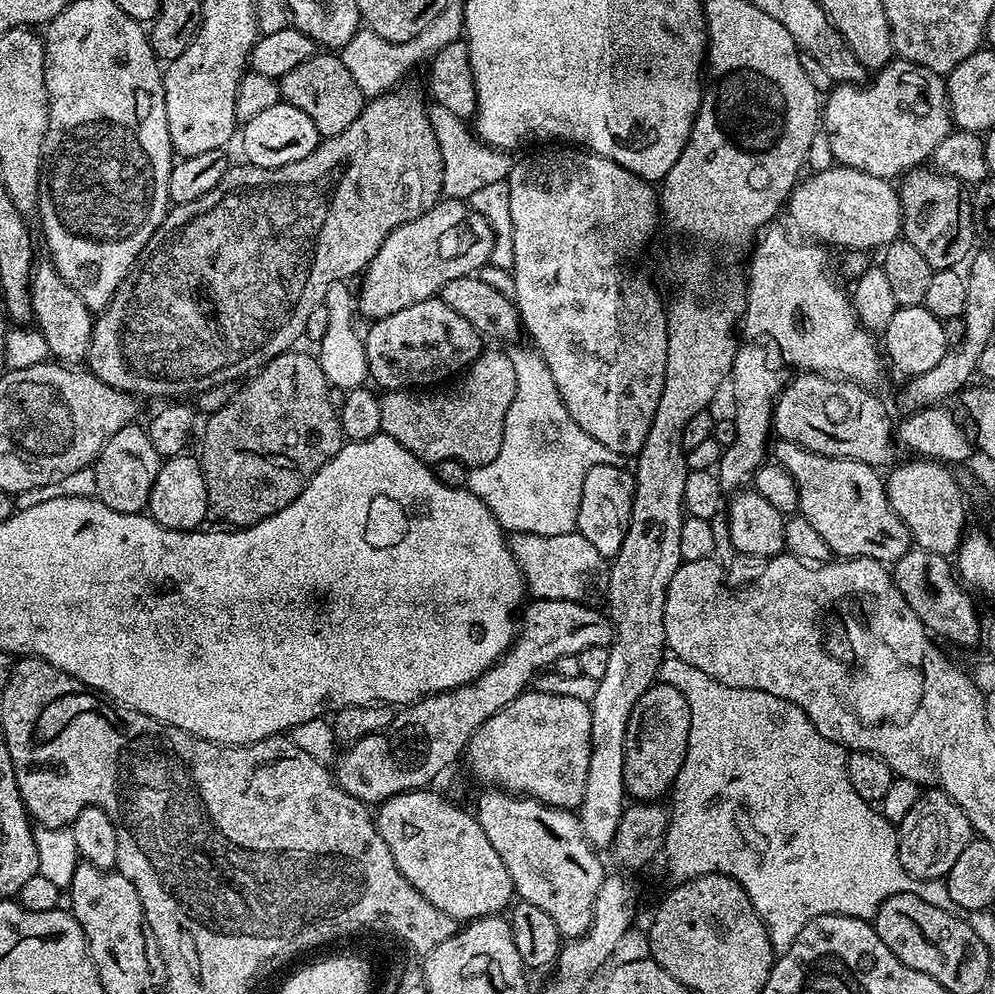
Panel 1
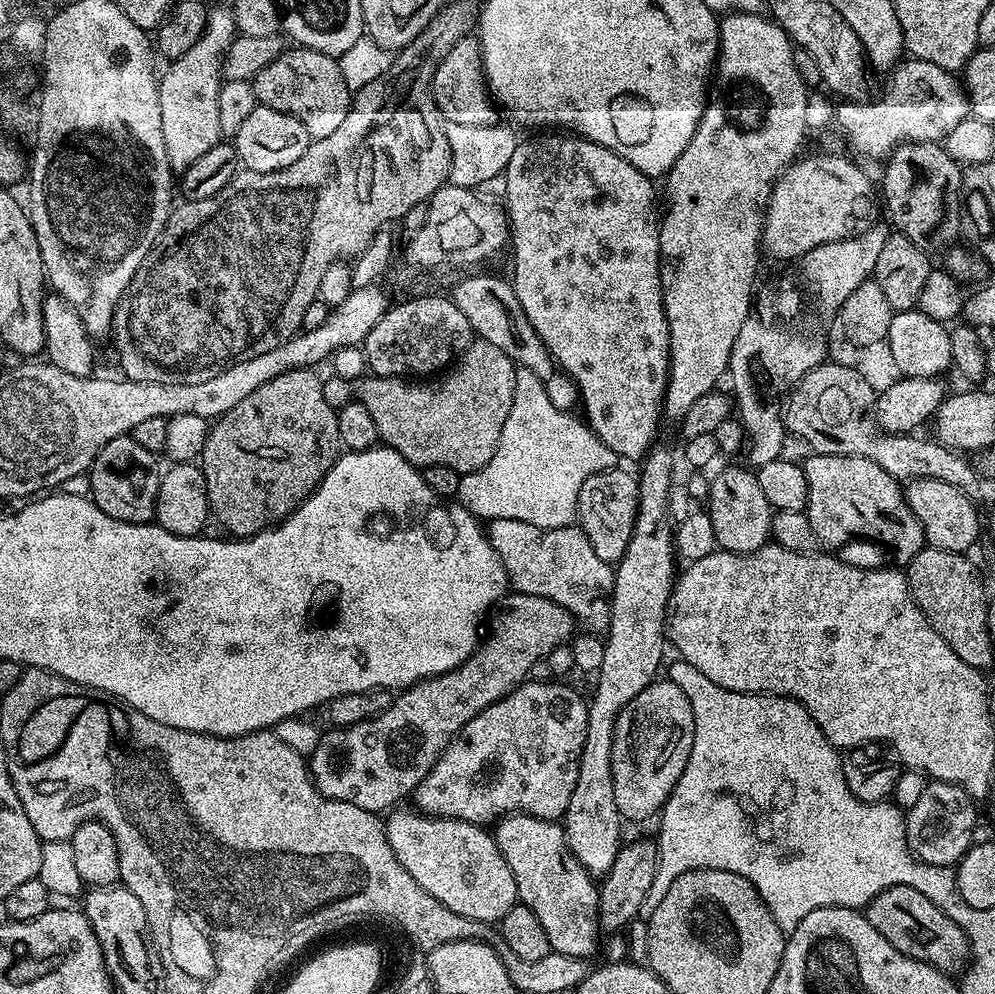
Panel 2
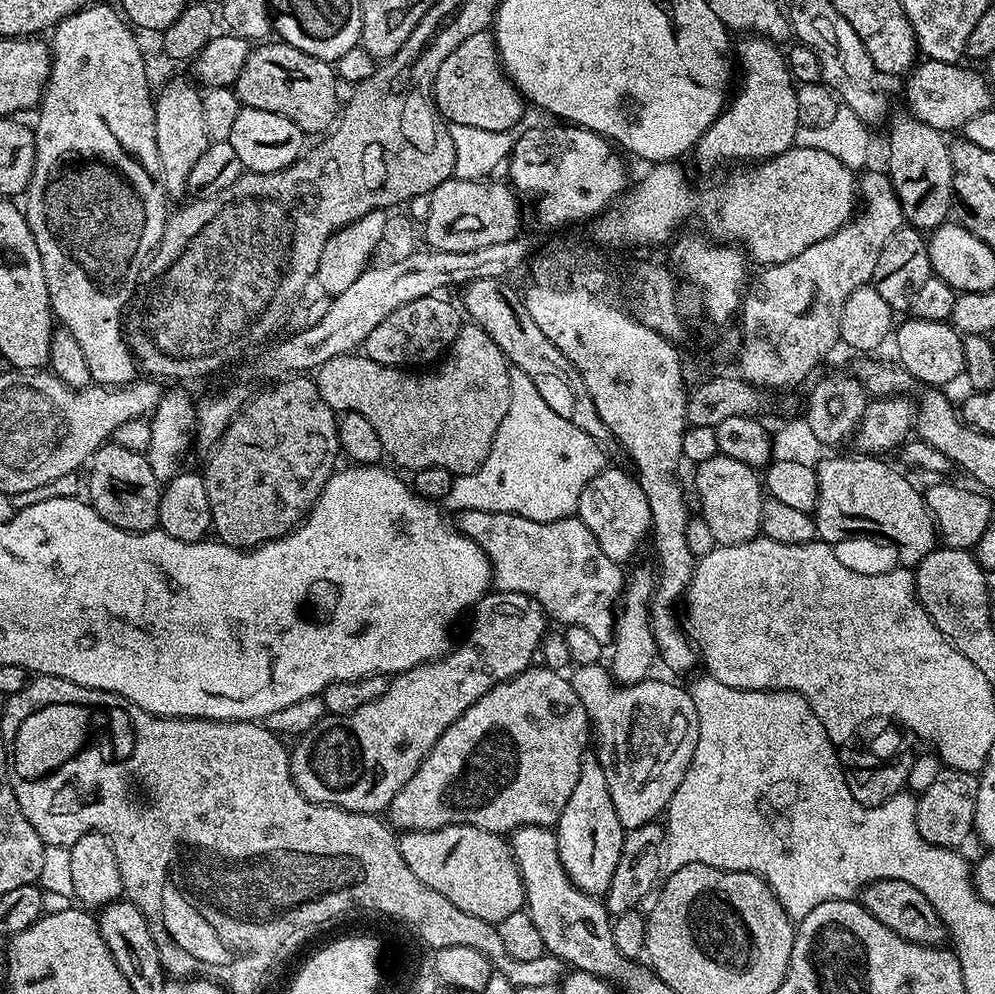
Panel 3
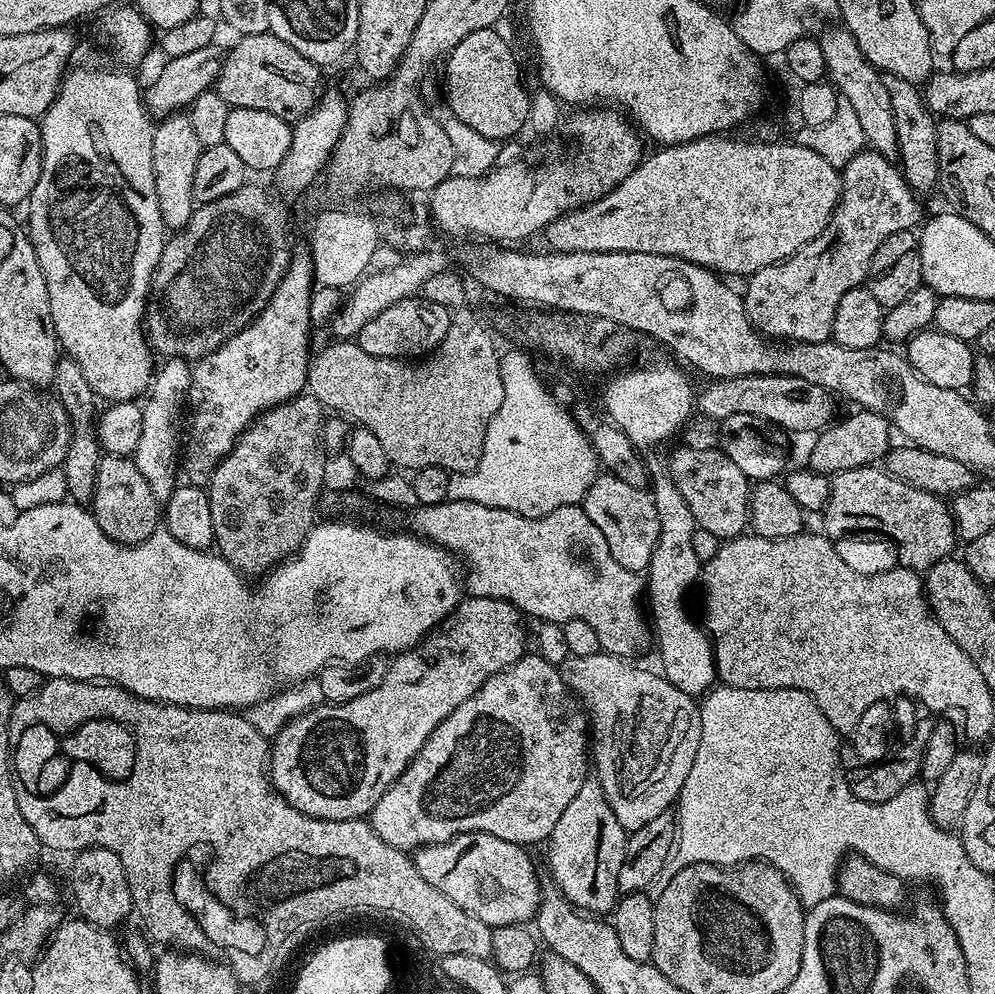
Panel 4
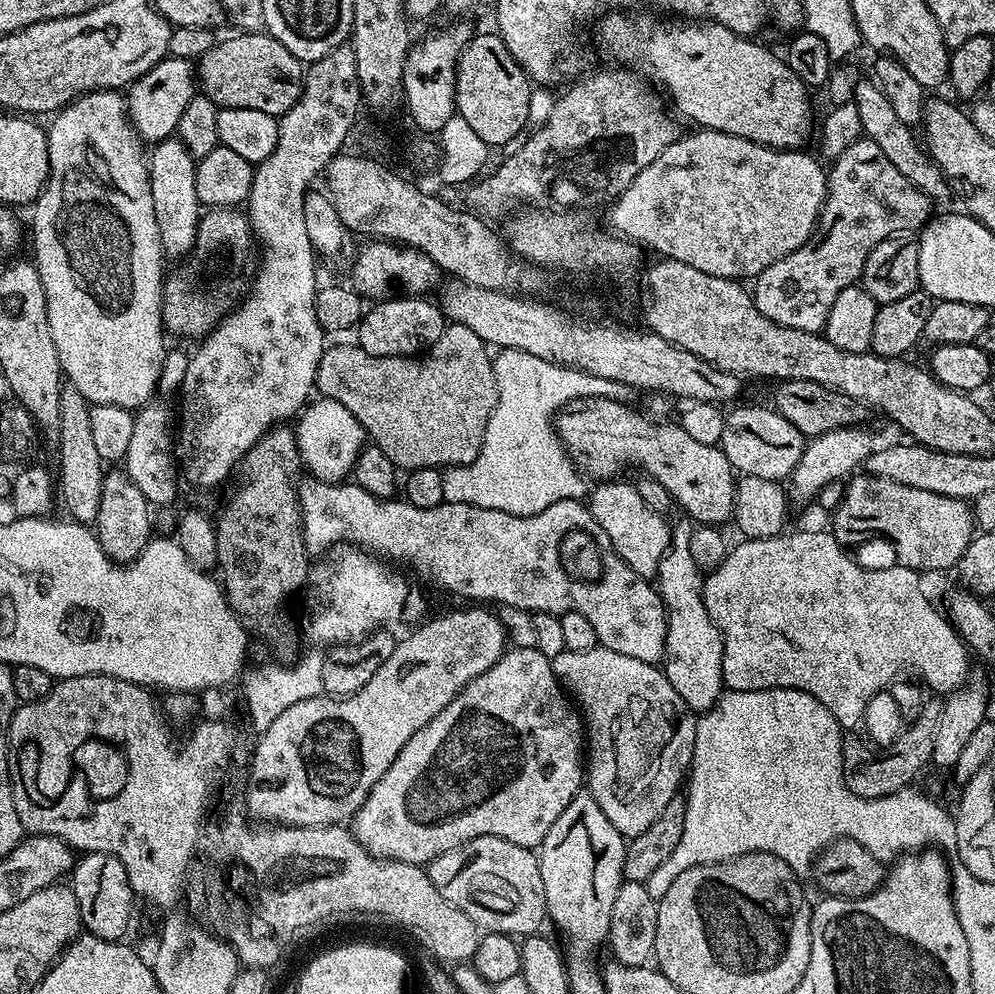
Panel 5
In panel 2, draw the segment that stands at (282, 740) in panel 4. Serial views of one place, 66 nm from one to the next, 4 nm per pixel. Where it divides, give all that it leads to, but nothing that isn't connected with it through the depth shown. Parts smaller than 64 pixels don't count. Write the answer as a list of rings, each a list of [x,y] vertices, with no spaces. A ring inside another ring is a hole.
[[[513,591],[499,605],[495,616],[491,621],[492,637],[489,640],[487,637],[463,666],[410,685],[393,699],[386,711],[372,720],[351,724],[349,728],[333,727],[332,732],[325,731],[310,755],[310,771],[316,781],[316,789],[324,796],[342,802],[354,802],[354,806],[362,806],[362,810],[377,814],[383,813],[383,808],[395,809],[399,800],[407,796],[409,799],[415,793],[417,786],[424,781],[426,774],[430,774],[438,758],[447,750],[451,740],[463,730],[466,722],[482,714],[486,706],[506,698],[506,694],[513,692],[519,684],[525,683],[533,675],[532,667],[539,660],[541,663],[557,644],[571,641],[578,628],[576,617],[571,616],[562,606],[525,592]]]

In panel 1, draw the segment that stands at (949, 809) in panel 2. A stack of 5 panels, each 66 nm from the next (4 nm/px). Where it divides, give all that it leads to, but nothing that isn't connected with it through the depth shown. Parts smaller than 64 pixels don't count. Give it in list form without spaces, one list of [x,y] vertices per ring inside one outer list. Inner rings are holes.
[[[937,788],[921,791],[918,802],[914,802],[910,814],[902,818],[898,825],[898,854],[906,871],[915,880],[938,880],[947,877],[948,871],[954,866],[958,854],[966,850],[966,846],[974,839],[972,823],[966,814]]]

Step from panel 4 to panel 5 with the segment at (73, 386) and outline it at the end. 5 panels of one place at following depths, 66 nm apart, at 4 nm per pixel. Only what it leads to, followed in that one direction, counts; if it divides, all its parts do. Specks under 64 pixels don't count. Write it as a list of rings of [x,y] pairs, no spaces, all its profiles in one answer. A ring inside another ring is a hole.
[[[76,388],[60,389],[60,476],[58,472],[58,500],[64,503],[69,517],[78,524],[95,525],[98,502],[102,502],[102,482],[106,461],[94,447],[94,432],[90,422],[90,405]]]

